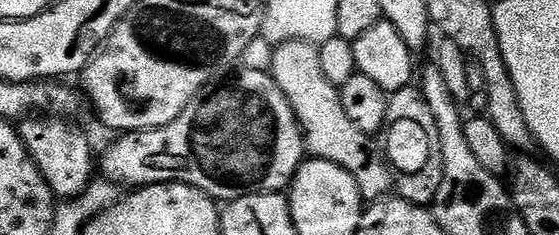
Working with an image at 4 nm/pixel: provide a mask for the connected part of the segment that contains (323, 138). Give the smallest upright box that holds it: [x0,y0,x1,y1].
[268,42,392,203]

